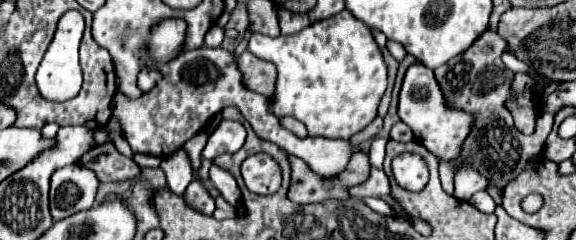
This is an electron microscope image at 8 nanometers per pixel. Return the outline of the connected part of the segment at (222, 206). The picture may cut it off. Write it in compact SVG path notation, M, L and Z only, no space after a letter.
M219 196L219 198L217 198L217 208L215 208L215 212L213 212L213 218L215 218L215 220L225 220L225 218L235 218L235 216L237 216L235 208L233 208L223 196Z

